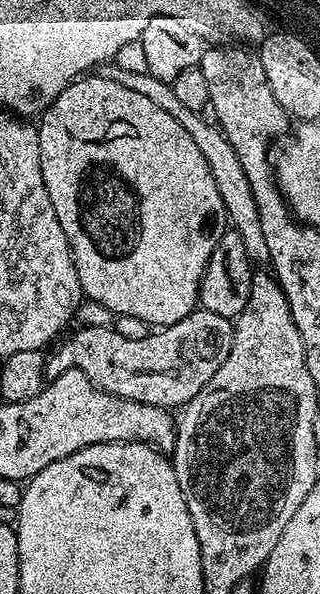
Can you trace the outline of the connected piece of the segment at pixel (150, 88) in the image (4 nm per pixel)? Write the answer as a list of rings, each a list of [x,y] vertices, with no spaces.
[[[114,62],[101,63],[96,68],[96,73],[104,77],[104,81],[116,81],[116,85],[124,85],[127,89],[132,89],[135,93],[141,93],[144,97],[149,97],[164,113],[169,113],[175,121],[180,121],[184,125],[184,130],[192,141],[196,141],[196,146],[200,149],[204,161],[208,161],[208,169],[212,169],[212,181],[216,181],[216,189],[220,189],[220,197],[224,201],[224,209],[228,213],[234,211],[247,211],[253,213],[256,209],[256,197],[252,197],[252,185],[248,185],[248,173],[244,173],[244,165],[240,165],[240,157],[236,157],[236,149],[228,141],[228,137],[214,121],[211,121],[203,112],[187,109],[174,92],[171,84],[160,81],[160,77],[152,77],[149,71],[144,73],[131,73],[120,69],[120,65]]]

